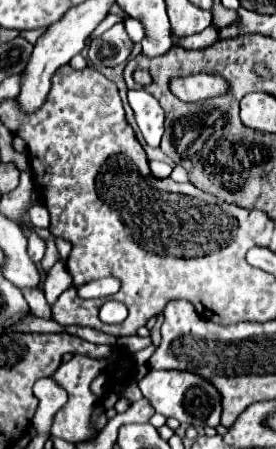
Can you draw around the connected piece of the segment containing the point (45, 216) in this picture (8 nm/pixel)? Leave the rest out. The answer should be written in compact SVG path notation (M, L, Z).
M41 204L33 206L33 226L37 226L37 228L49 226L49 212L45 212L45 206L41 206Z

